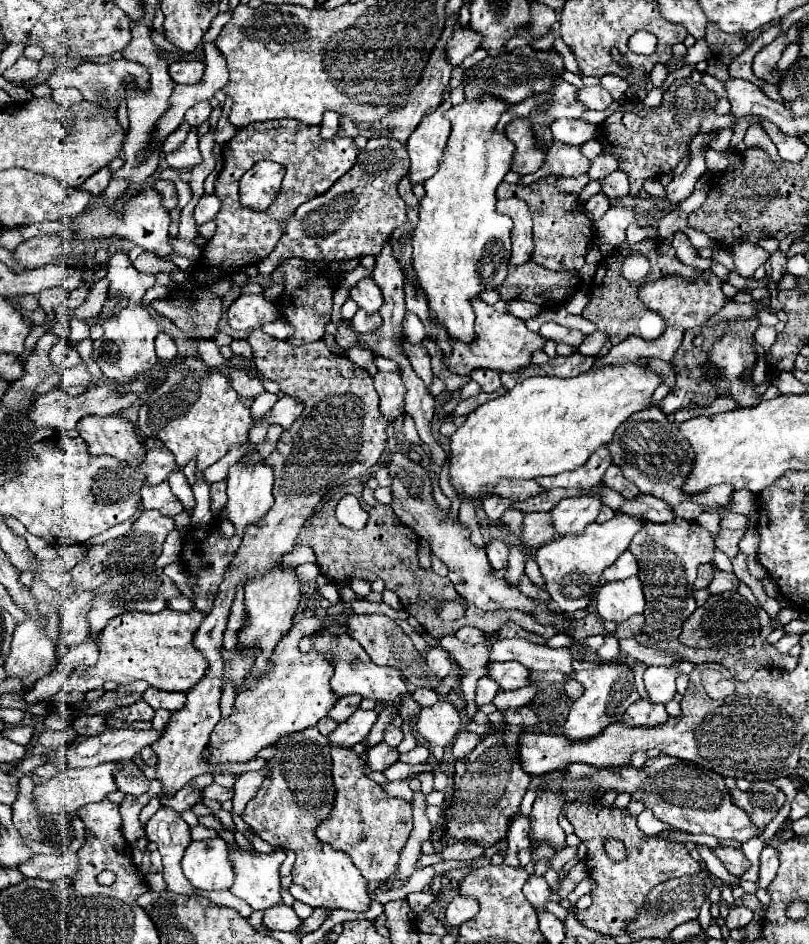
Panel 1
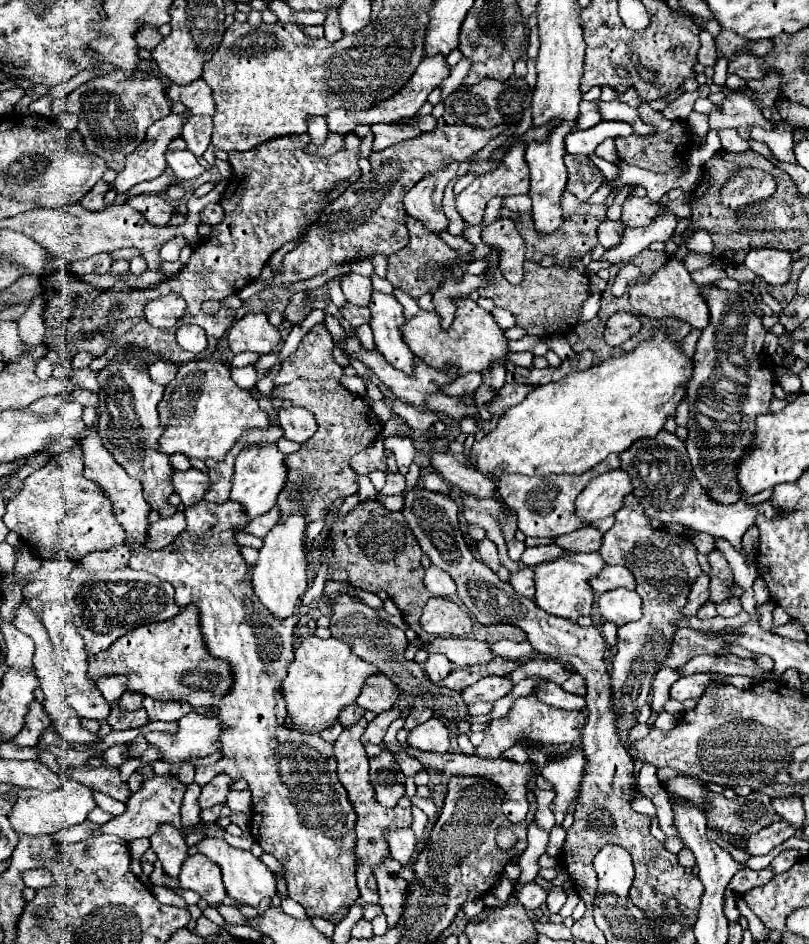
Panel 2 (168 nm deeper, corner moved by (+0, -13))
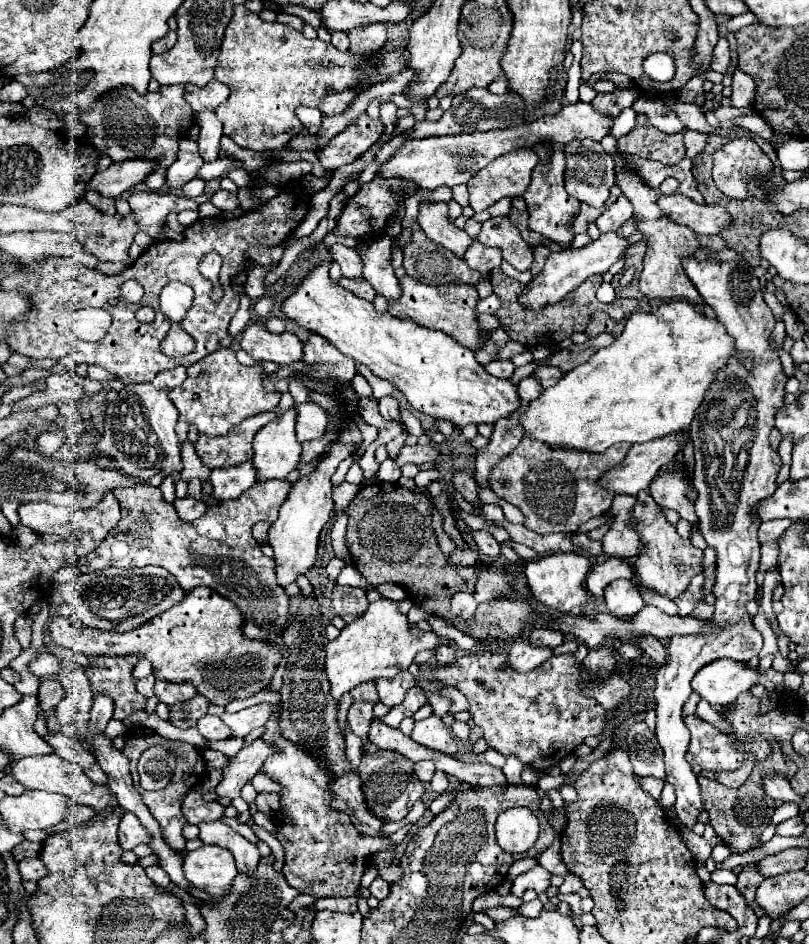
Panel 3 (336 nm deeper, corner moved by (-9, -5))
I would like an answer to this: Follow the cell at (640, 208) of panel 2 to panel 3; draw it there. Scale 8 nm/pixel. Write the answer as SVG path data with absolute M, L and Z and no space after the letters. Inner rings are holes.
M674 192L674 194L660 194L658 208L676 224L684 224L698 234L720 234L730 224L730 216L724 208L712 206L698 206L690 198Z

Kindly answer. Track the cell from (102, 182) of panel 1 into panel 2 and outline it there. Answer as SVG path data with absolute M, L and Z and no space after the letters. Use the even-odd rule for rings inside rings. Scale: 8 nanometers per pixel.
M99 180L81 200L81 206L91 210L91 212L97 212L97 210L103 210L105 208L105 202L103 202L103 196L105 192L109 190L109 184L105 184L103 180Z

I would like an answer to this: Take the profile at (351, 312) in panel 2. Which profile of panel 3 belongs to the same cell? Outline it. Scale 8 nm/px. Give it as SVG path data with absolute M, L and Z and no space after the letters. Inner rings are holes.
M340 278L340 282L338 282L342 288L346 288L346 290L350 290L350 292L354 292L358 298L364 298L364 300L370 300L370 302L374 302L374 298L376 298L376 292L374 292L374 288L366 282L366 280L350 280L350 278Z

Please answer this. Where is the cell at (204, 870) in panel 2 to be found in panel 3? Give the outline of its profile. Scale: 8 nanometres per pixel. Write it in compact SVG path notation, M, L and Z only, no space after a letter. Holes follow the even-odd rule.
M200 846L184 856L186 880L208 892L212 898L224 898L230 894L230 886L238 876L234 856L220 846Z

